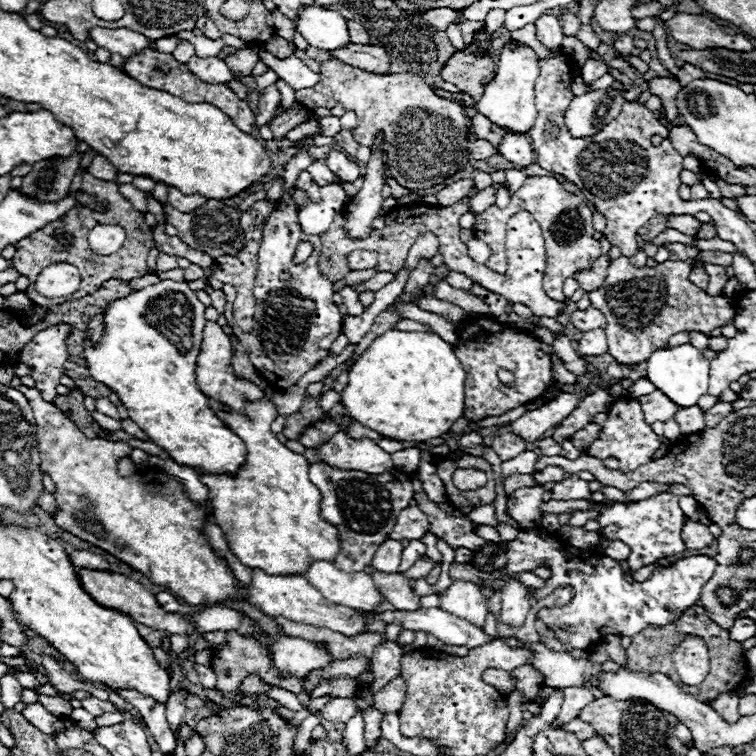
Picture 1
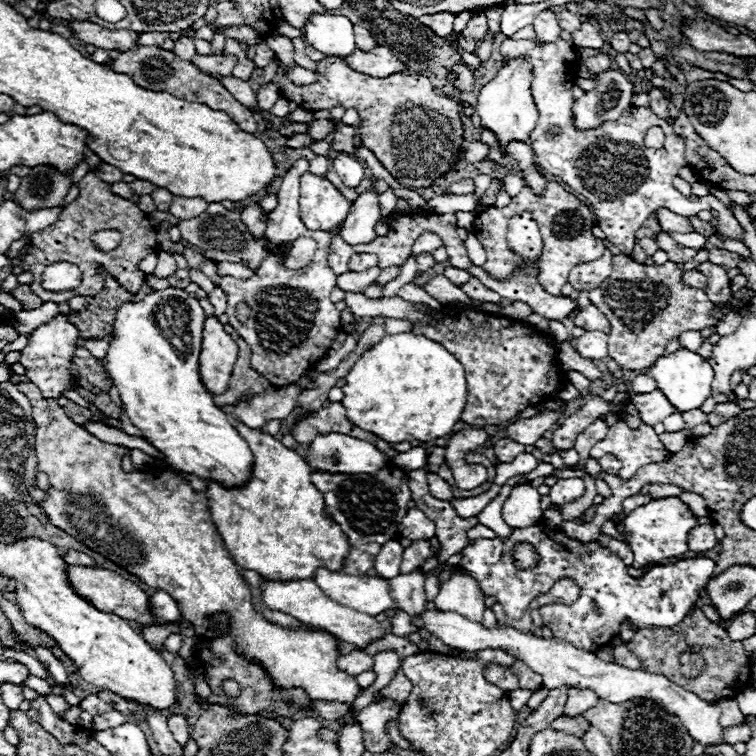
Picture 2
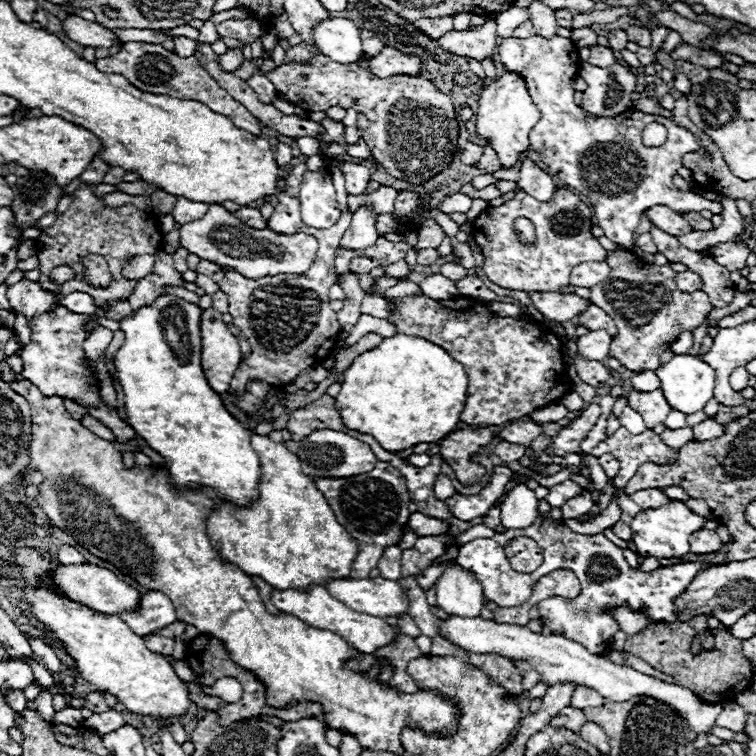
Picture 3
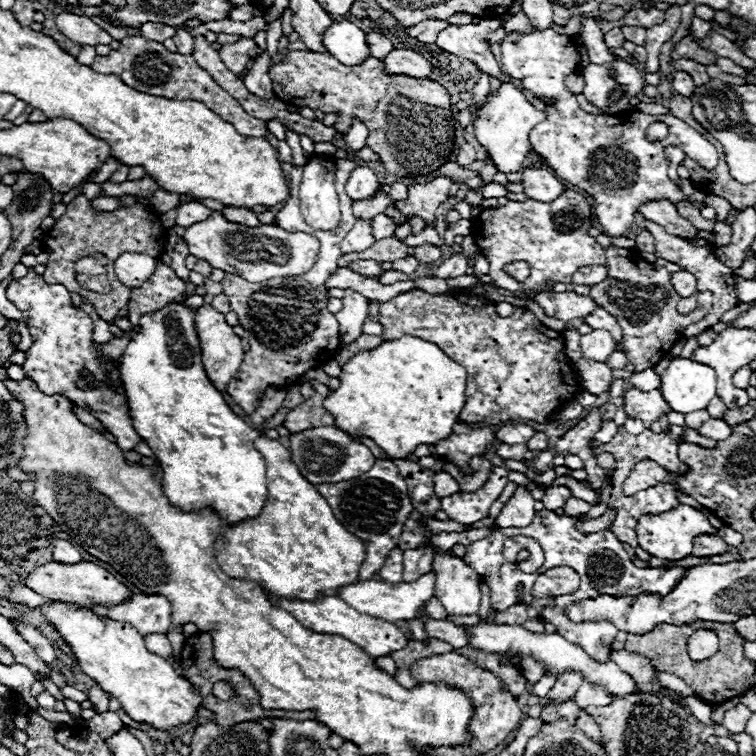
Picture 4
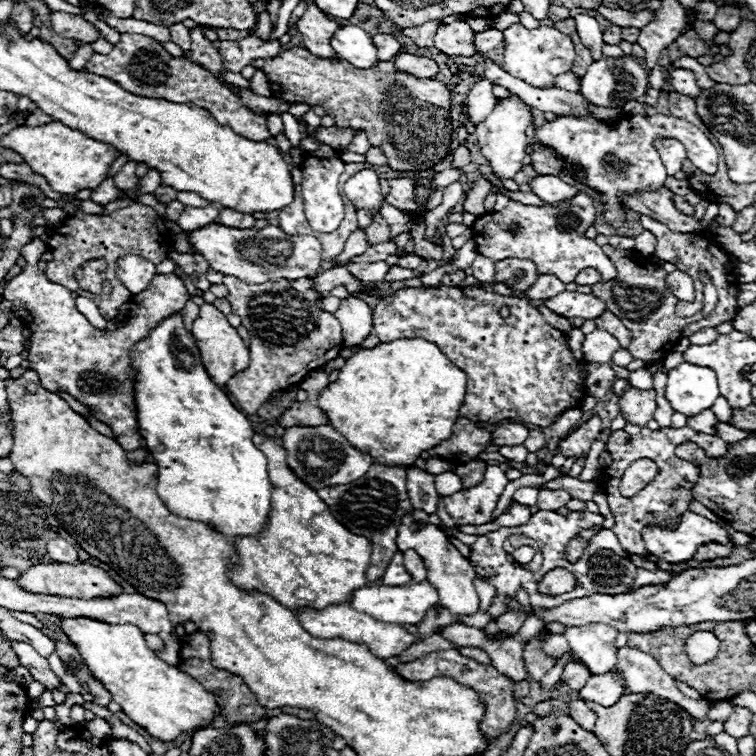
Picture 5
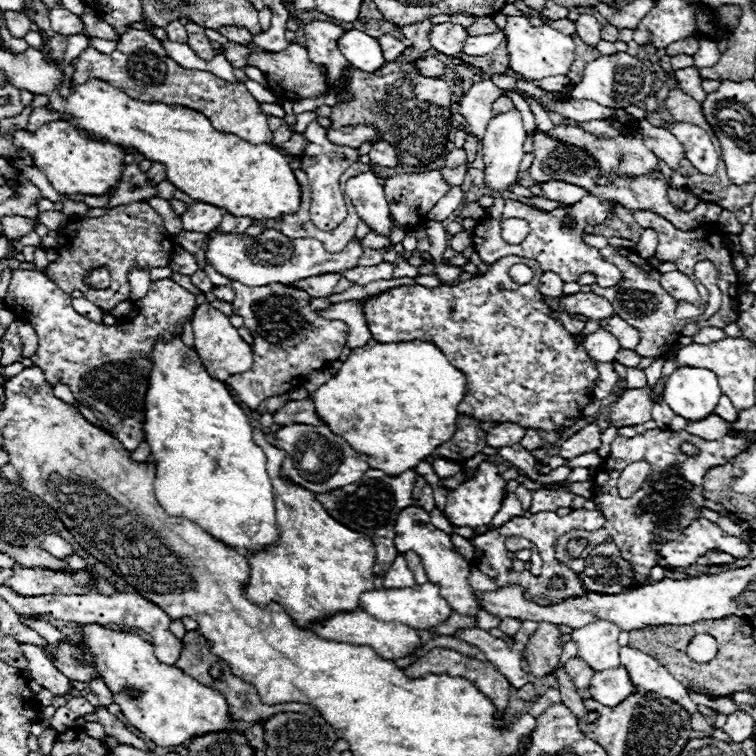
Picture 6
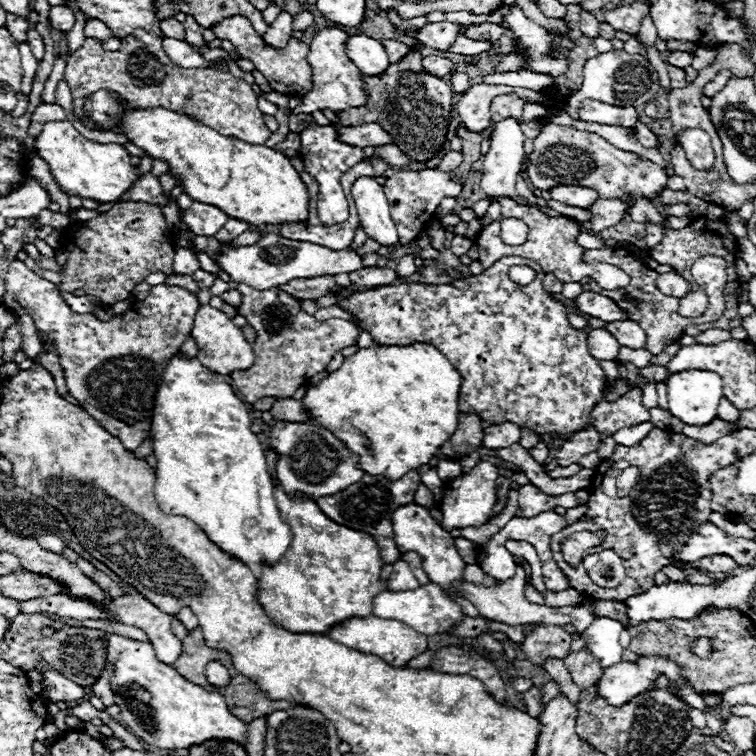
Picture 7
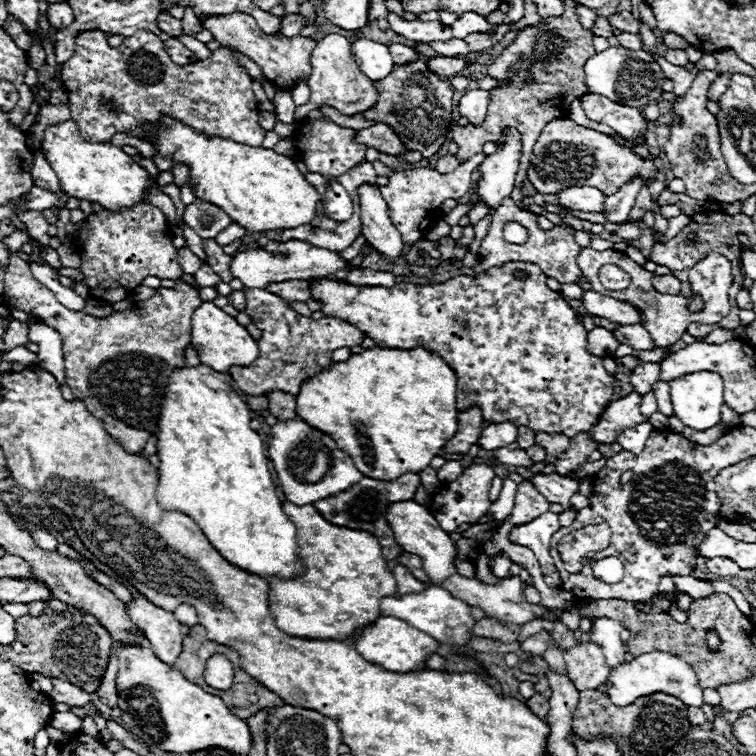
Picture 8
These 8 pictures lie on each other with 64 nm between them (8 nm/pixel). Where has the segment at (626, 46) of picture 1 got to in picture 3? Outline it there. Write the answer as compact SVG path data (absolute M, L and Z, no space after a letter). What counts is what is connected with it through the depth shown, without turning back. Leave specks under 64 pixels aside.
M616 28L616 30L608 32L608 46L610 46L612 50L622 50L622 48L626 48L626 42L628 42L628 38L626 38L626 32L624 32L624 30Z

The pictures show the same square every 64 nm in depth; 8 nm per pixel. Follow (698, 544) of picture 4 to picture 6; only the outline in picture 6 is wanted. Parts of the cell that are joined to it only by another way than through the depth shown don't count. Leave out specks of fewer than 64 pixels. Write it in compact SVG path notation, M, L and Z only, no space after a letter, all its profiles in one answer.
M716 550L704 554L696 560L696 564L700 564L700 566L726 566L726 564L732 564L732 562L734 562L734 558L730 554L716 552Z

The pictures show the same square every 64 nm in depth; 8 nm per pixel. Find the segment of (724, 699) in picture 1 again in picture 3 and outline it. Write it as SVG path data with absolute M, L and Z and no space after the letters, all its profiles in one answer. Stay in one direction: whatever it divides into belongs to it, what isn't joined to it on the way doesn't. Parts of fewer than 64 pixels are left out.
M730 702L730 704L726 704L724 710L720 712L720 716L718 716L718 726L728 728L728 730L732 730L732 732L742 732L742 730L744 730L744 724L746 724L746 718L748 718L748 712L744 712L740 704Z

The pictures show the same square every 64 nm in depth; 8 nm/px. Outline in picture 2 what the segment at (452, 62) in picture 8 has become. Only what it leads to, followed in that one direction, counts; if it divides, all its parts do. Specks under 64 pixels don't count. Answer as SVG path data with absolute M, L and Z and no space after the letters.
M376 46L372 52L356 50L352 56L346 58L348 66L354 66L354 70L360 70L364 74L372 74L378 78L386 78L390 74L404 72L404 62L396 58L396 54L386 46Z

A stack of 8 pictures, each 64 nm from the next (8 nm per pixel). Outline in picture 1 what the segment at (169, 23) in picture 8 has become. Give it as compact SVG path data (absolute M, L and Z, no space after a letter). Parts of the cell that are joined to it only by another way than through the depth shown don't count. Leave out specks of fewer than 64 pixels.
M180 40L178 42L178 46L176 46L176 50L172 52L174 54L174 58L178 60L178 62L188 62L188 58L192 58L194 56L194 46L188 42L188 40Z

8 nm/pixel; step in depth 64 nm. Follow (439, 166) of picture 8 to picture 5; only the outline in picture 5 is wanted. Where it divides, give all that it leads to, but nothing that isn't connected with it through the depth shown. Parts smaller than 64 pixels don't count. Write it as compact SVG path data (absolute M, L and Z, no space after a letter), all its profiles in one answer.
M464 144L458 146L458 148L452 152L452 166L454 166L454 168L466 166L466 164L470 164L470 160L472 160L472 154L470 154L470 150L468 150Z

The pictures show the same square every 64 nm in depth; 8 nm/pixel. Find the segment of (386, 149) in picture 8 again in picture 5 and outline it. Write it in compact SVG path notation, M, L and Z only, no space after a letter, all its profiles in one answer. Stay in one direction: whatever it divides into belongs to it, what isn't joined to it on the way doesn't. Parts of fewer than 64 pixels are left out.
M318 128L318 140L322 140L324 144L330 144L336 150L346 150L350 146L350 142L356 136L356 128Z

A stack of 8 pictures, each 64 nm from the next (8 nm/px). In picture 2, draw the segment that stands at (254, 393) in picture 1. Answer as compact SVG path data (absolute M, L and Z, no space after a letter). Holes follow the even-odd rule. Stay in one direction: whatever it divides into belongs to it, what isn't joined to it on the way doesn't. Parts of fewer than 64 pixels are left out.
M206 316L200 352L200 376L212 394L224 394L238 358L238 344L224 330L218 316ZM304 380L302 386L292 384L280 389L271 386L260 396L254 396L248 404L236 406L238 420L242 420L246 426L252 426L252 428L258 428L268 420L284 420L294 410L296 396L304 390L304 384L308 382Z

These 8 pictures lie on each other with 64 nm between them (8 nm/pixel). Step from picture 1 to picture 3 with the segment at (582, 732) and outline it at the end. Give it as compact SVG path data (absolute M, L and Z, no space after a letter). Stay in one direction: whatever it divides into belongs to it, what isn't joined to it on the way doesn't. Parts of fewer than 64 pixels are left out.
M566 706L564 710L560 710L560 714L556 714L550 720L550 726L566 726L574 732L580 732L580 726L586 722L586 716L582 710L572 710L572 706Z

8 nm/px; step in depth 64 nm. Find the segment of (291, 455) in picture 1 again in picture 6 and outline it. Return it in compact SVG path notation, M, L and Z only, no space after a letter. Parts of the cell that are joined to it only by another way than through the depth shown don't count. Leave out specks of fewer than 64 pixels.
M258 427L253 428L253 438L268 458L268 476L274 486L276 522L284 534L276 550L262 550L246 556L250 562L250 582L244 592L262 608L270 602L280 604L298 628L310 628L314 620L328 620L338 612L360 610L360 594L364 594L364 590L376 590L374 542L368 536L348 530L340 522L332 520L312 492L292 482L284 482L280 478L280 464L286 458L284 450L268 444L264 432Z

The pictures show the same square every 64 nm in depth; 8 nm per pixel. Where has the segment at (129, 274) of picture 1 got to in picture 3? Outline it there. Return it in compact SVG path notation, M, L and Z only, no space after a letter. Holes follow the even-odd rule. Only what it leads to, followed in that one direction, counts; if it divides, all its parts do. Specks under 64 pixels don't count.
M90 184L80 186L74 192L70 208L64 214L60 214L56 218L56 222L48 230L42 230L42 234L36 238L36 254L40 258L40 270L42 270L40 284L46 290L56 290L56 284L50 280L50 272L58 266L70 266L76 272L76 276L74 276L74 280L60 286L62 298L68 296L70 292L84 292L94 298L96 306L114 304L118 300L126 300L136 288L136 282L126 280L120 274L120 268L126 262L126 258L138 256L138 254L156 256L160 252L160 246L162 246L162 232L158 230L154 214L144 212L132 204L126 204L120 208L106 208L102 204L100 196L94 196L90 192ZM88 254L102 254L108 260L110 274L112 274L112 284L110 284L108 292L104 288L92 288L86 284L80 260Z

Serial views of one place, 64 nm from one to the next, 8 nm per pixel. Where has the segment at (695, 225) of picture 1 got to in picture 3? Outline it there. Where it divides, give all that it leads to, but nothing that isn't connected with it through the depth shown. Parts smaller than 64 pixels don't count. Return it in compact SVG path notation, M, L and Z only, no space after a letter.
M652 206L646 210L646 216L650 218L652 224L656 224L658 228L662 228L664 232L672 234L672 236L684 236L692 232L692 226L672 208L668 206Z

